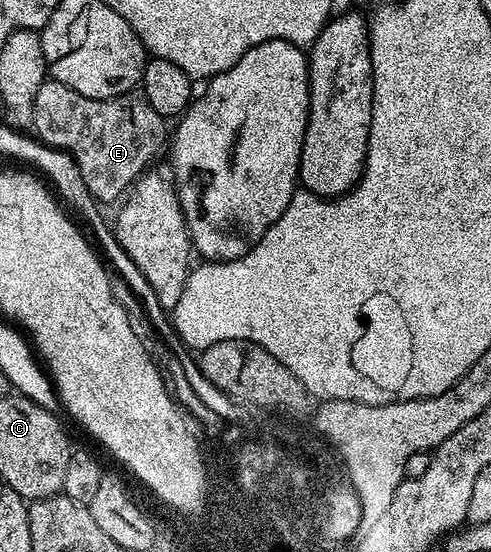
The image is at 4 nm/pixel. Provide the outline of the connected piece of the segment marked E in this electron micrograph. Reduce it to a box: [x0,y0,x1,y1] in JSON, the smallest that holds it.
[31,78,167,205]

